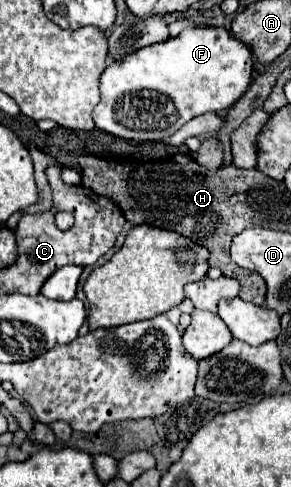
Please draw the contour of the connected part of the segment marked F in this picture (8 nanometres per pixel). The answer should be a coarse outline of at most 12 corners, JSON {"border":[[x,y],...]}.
{"border":[[188,28],[100,76],[96,128],[166,142],[242,98],[252,52]]}

